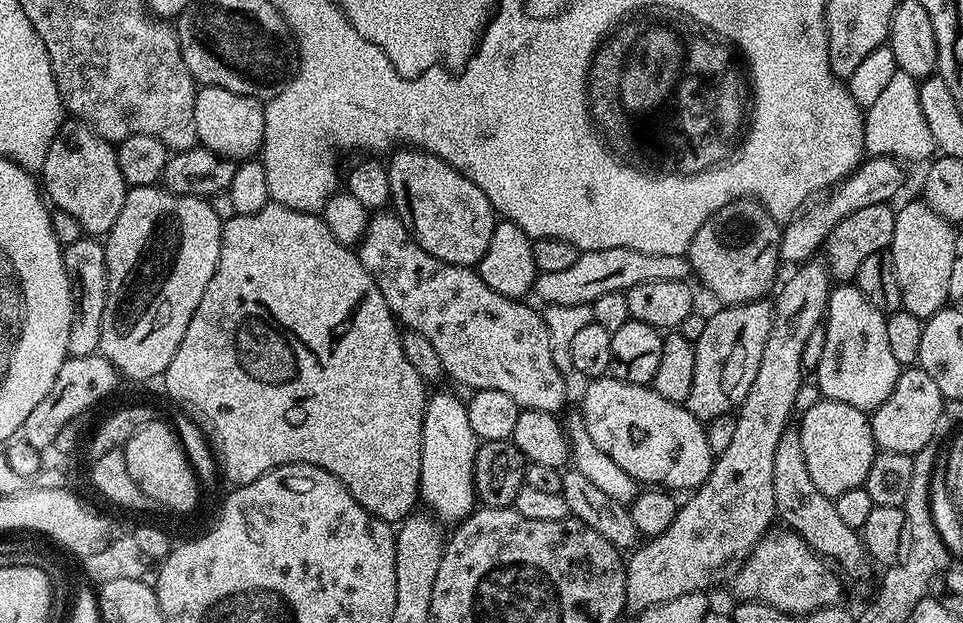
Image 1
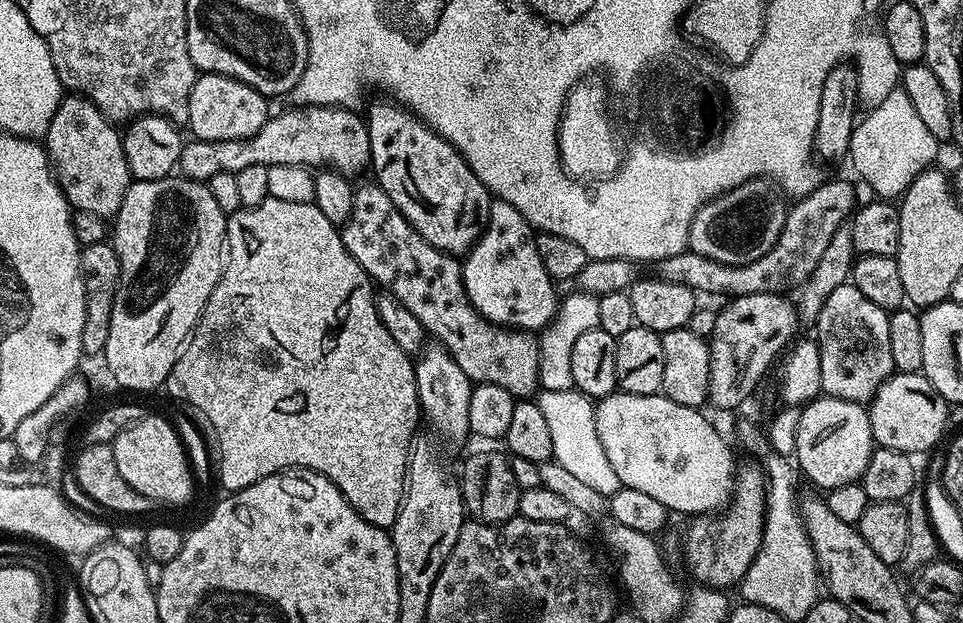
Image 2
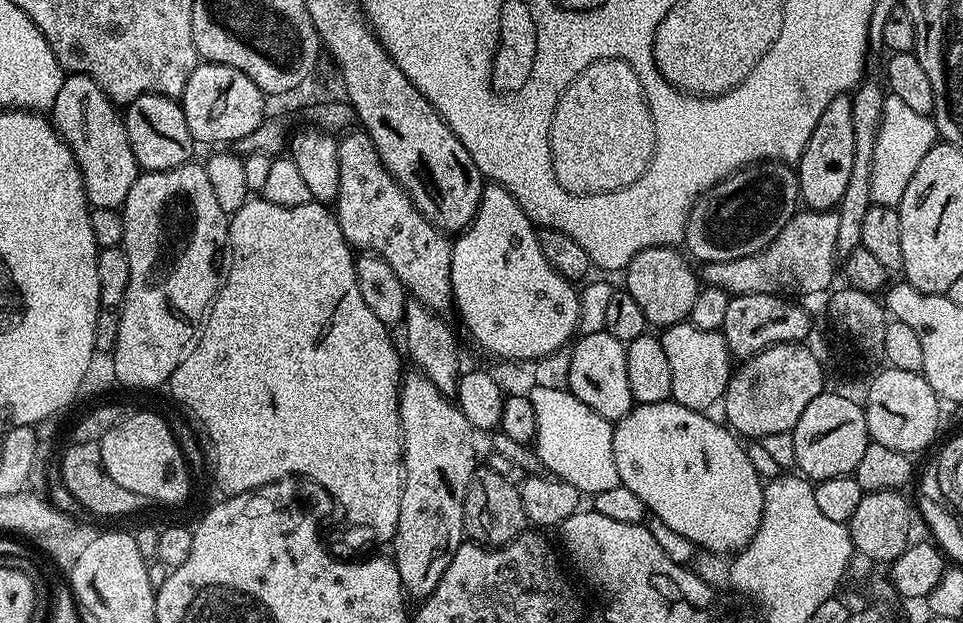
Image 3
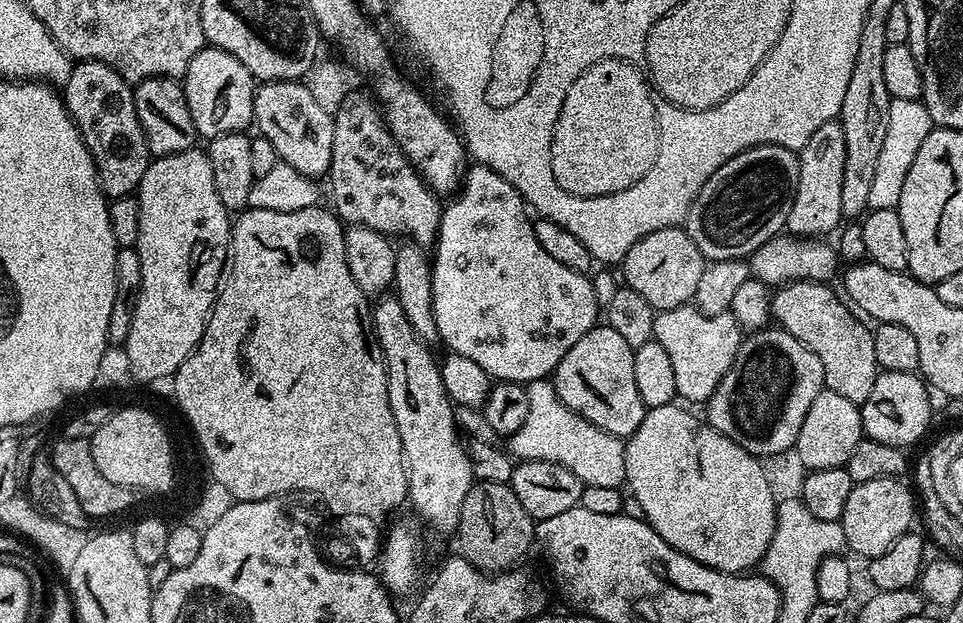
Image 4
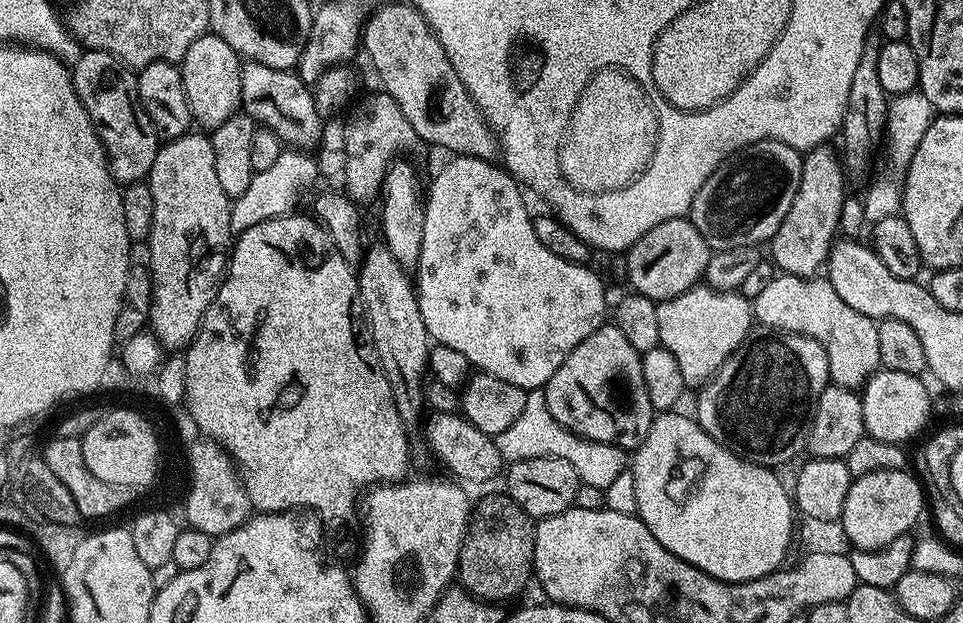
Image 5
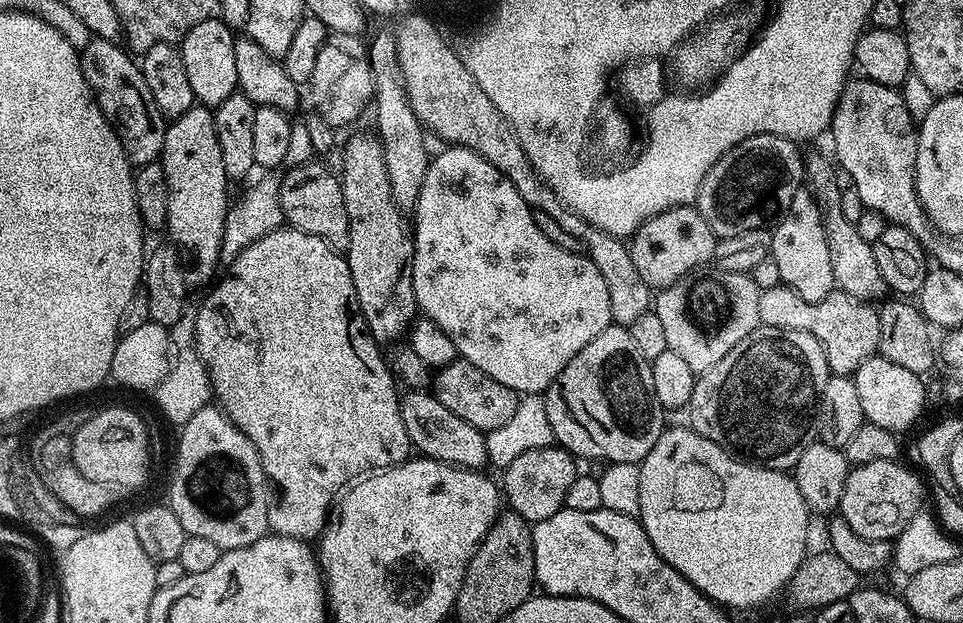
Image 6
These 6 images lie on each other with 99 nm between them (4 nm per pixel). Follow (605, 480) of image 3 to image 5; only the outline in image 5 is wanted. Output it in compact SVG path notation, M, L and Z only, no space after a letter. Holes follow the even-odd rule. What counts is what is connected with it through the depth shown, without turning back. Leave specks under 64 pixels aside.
M540 390L528 392L522 415L494 439L498 446L498 454L508 464L526 458L542 458L543 456L566 458L566 462L574 466L581 484L594 486L601 490L610 486L614 478L626 470L625 449L619 448L616 444L583 440L581 436L575 436L574 433L563 428L550 414L550 406L546 406L546 398Z

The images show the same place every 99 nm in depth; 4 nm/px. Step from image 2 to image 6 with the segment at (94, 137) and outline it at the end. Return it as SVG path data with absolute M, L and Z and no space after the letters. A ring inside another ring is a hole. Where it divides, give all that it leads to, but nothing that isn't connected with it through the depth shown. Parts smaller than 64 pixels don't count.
M94 38L80 52L80 65L86 82L92 87L98 106L112 124L133 165L154 164L164 150L164 115L154 103L154 94L146 86L139 63L115 40Z

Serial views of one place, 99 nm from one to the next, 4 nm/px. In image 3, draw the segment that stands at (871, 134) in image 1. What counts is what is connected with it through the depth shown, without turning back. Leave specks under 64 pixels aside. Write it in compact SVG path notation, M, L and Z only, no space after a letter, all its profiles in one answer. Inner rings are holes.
M885 95L882 122L878 126L874 158L870 166L870 198L873 204L880 204L884 208L899 206L902 194L906 194L906 185L910 178L914 178L914 170L918 170L922 158L930 154L937 142L936 121L931 115L918 114L918 110L904 105L898 98Z

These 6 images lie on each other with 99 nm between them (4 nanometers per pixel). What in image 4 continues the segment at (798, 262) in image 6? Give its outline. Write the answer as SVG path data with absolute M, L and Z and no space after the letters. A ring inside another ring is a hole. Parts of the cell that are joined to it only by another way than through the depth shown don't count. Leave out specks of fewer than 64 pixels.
M836 121L818 126L805 148L799 149L800 177L798 190L792 200L788 215L787 231L794 236L824 238L841 227L842 210L842 170L846 170L846 138L842 126Z

